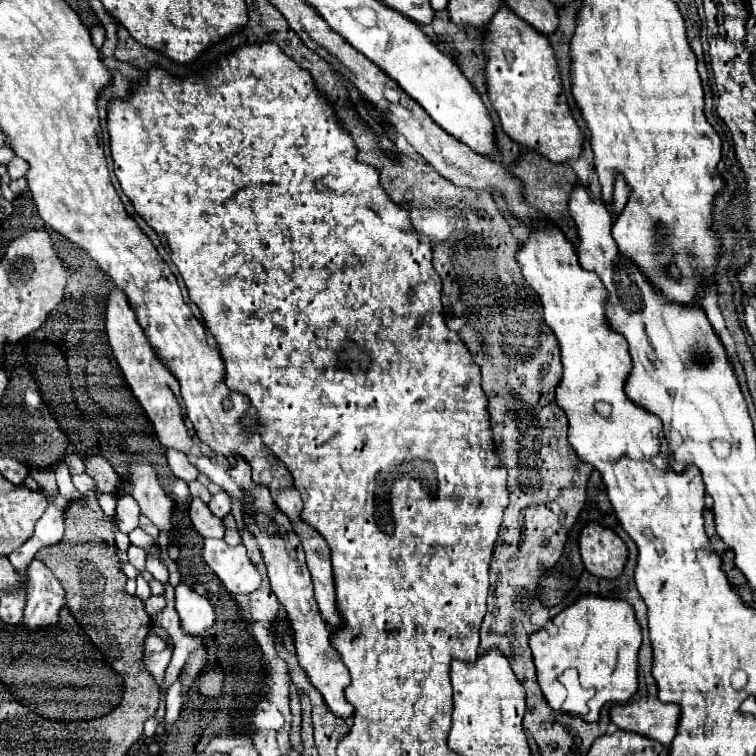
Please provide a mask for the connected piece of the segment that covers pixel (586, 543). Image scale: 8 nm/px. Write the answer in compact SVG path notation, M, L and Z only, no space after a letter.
M588 523L580 531L578 545L584 567L592 575L616 579L622 573L628 559L628 549L612 529L598 523Z

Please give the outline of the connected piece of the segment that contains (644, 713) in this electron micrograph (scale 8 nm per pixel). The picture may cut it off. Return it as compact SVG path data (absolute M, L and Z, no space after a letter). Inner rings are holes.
M642 697L614 705L610 709L610 719L622 731L632 731L670 747L678 729L680 707L662 703L658 697Z

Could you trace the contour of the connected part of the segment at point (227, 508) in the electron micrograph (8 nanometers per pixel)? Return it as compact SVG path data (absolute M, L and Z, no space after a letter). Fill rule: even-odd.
M220 491L220 493L212 495L208 507L216 517L224 517L224 515L228 515L232 511L232 497L226 491Z

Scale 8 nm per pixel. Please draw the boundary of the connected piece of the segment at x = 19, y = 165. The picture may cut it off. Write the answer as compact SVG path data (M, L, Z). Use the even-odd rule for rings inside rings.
M14 157L14 159L8 163L8 173L10 173L12 179L24 177L26 171L28 171L28 163L26 163L24 159L20 159L20 157Z

